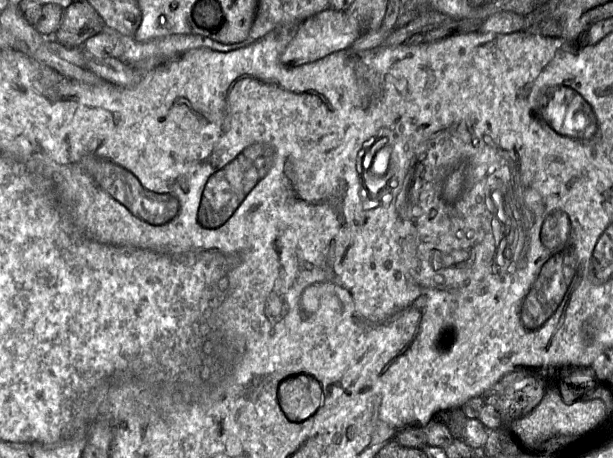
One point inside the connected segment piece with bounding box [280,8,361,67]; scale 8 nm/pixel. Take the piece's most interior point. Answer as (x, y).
(328, 31)

